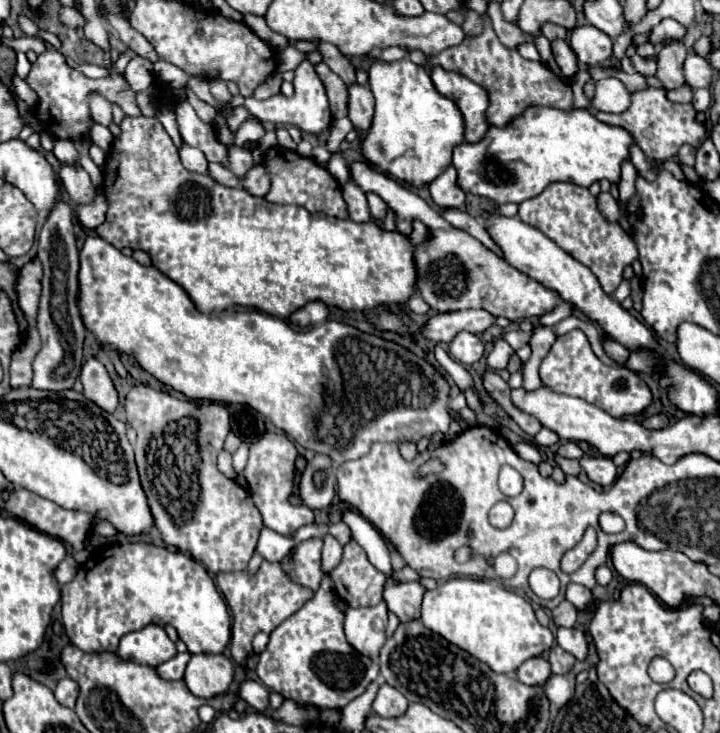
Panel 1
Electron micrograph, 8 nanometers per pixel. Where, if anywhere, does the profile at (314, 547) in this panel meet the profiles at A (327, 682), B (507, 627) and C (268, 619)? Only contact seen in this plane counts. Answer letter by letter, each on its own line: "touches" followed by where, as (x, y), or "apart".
A: touches (319, 584)
B: apart
C: touches (295, 581)

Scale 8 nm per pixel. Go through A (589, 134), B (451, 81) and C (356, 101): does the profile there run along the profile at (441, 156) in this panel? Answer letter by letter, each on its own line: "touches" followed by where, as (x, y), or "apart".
A: touches (452, 150)
B: touches (448, 99)
C: touches (373, 105)

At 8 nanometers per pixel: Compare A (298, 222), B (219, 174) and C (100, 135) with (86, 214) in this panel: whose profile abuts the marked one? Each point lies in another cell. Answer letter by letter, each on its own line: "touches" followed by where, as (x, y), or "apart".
A: touches (106, 210)
B: apart
C: apart

